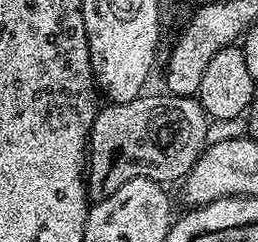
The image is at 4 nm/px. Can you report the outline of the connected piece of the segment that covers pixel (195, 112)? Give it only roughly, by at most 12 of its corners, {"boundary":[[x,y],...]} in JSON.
{"boundary":[[194,96],[99,107],[91,201],[132,178],[185,180],[208,144]]}

